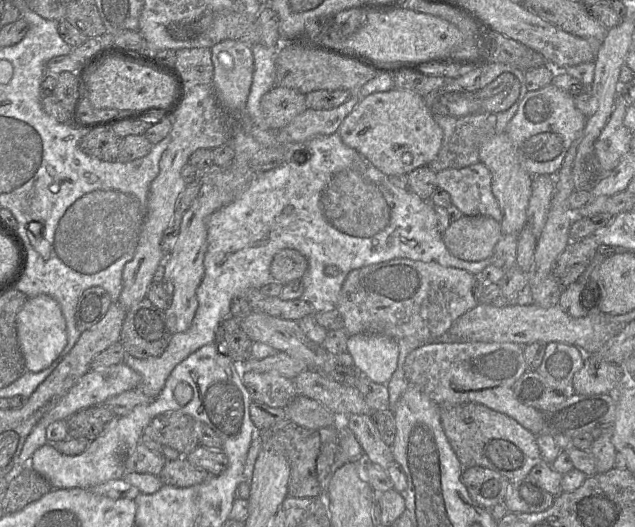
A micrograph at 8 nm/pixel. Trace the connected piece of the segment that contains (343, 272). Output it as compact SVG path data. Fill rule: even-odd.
M338 132L327 136L312 138L306 141L305 145L307 156L305 162L298 163L296 161L289 161L274 169L258 173L251 180L249 185L240 194L238 198L236 198L230 204L215 211L208 217L207 250L204 257L205 272L204 277L196 290L198 308L192 320L191 326L185 332L180 332L172 335L168 347L159 357L138 359L131 356L126 356L123 362L124 364L131 367L133 370L140 374L142 381L140 386L136 389L140 389L146 396L150 397L151 399L154 399L156 396L158 396L162 388L164 387L167 378L170 376L170 374L178 364L180 364L182 361L184 361L186 358L188 358L192 353L194 353L202 346L212 344L215 342L216 328L222 320L230 316L231 302L234 298L245 297L246 293L250 290L261 289L264 285L268 284L271 280L273 280L270 272L270 265L274 255L282 249L295 249L299 251L307 259L308 268L303 277L301 278L303 282L303 294L301 295L301 299L312 306L314 313L321 313L335 308L339 299L342 285L347 275L353 270L360 269L362 267L366 267L369 265L390 261L392 259L408 258L411 260L417 260L422 262L436 262L444 267L454 267L458 269L463 269L473 275L477 275L481 273L485 267L491 264L490 259L472 262L461 260L452 255L445 246L442 240L442 234L438 229L438 220L434 209L434 205L432 205L432 203L430 203L428 200L422 200L420 197L418 197L415 193L411 192L410 190L402 190L395 187L390 182L388 176L386 176L380 170L378 170L367 158L365 158L355 149L344 144ZM329 265L335 266L337 268L337 274L335 276L329 276L324 273L325 267Z

